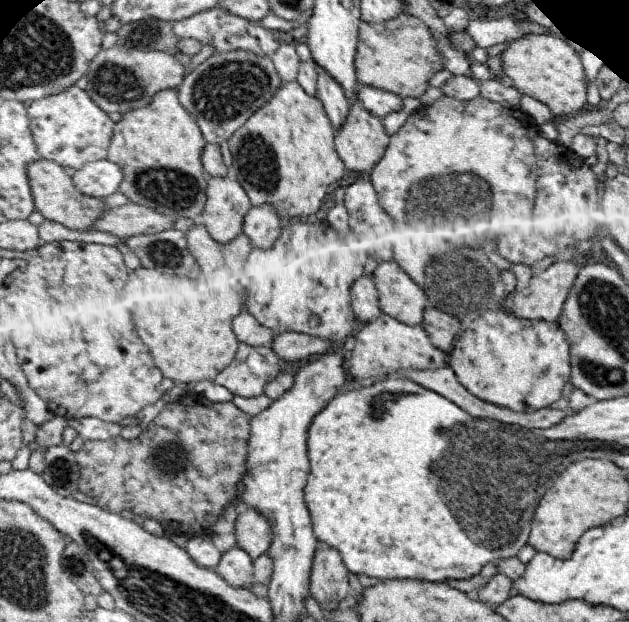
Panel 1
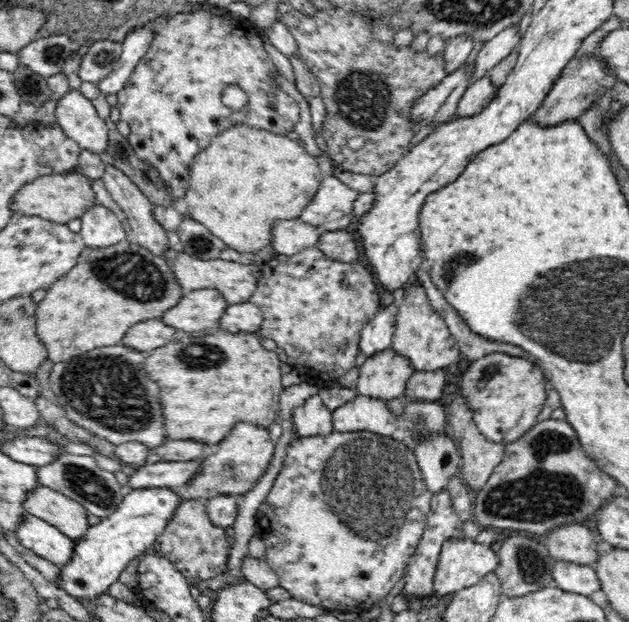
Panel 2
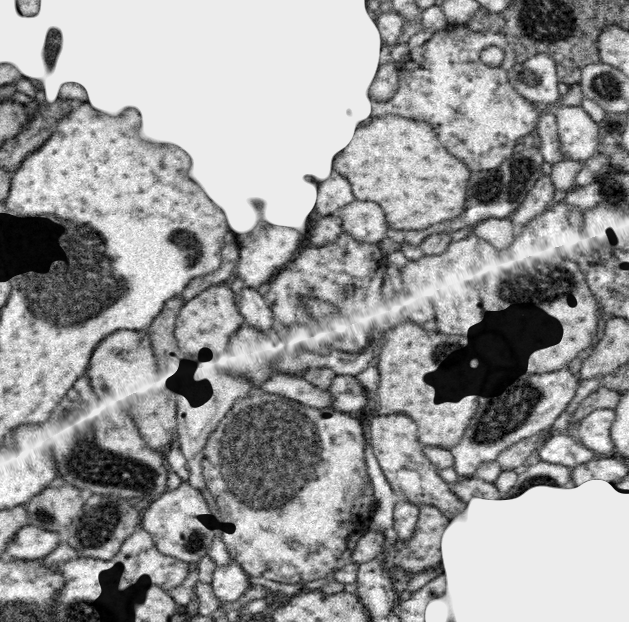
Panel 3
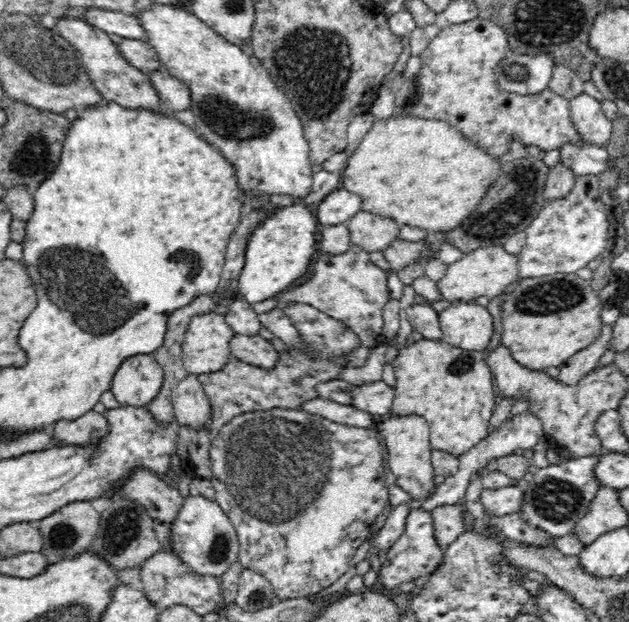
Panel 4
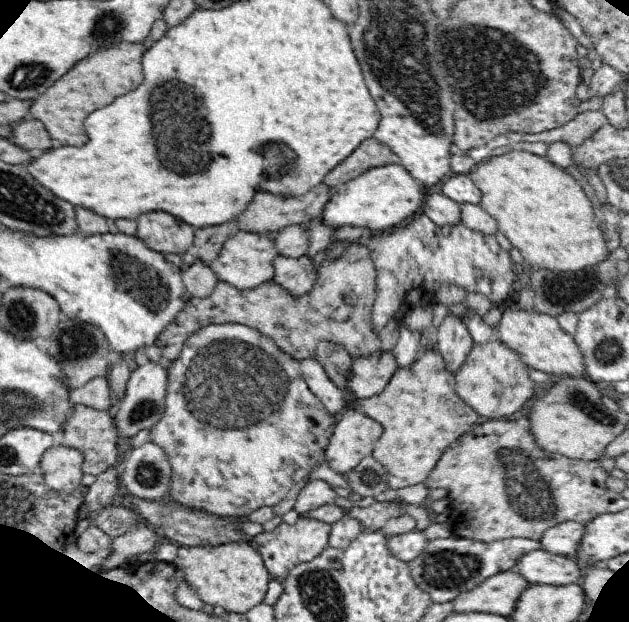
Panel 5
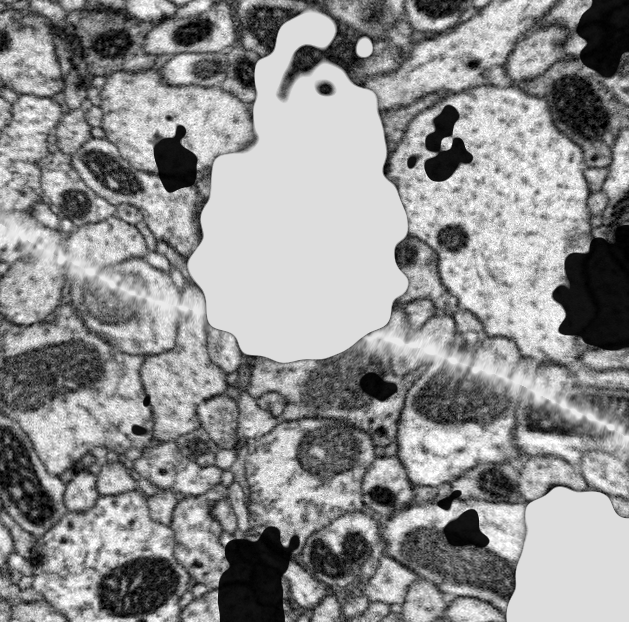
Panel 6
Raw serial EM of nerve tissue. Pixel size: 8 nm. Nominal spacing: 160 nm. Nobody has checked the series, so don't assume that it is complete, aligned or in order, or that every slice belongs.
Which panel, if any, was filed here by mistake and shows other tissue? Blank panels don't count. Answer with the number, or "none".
none

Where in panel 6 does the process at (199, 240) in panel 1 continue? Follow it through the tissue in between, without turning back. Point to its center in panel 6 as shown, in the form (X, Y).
(112, 240)

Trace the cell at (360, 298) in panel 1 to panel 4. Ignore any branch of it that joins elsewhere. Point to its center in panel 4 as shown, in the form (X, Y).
(241, 318)

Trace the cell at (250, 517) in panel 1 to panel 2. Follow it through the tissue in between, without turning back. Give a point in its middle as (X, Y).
(475, 98)

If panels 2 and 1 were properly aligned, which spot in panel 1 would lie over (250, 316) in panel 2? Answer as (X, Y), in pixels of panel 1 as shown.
(256, 238)

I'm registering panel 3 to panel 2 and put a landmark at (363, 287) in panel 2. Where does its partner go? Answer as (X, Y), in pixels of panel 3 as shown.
(284, 281)

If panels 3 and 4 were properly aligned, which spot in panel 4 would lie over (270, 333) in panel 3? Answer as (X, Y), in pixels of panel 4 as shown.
(273, 346)

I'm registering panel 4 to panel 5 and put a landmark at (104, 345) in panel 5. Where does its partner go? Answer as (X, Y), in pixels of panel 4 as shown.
(149, 498)

